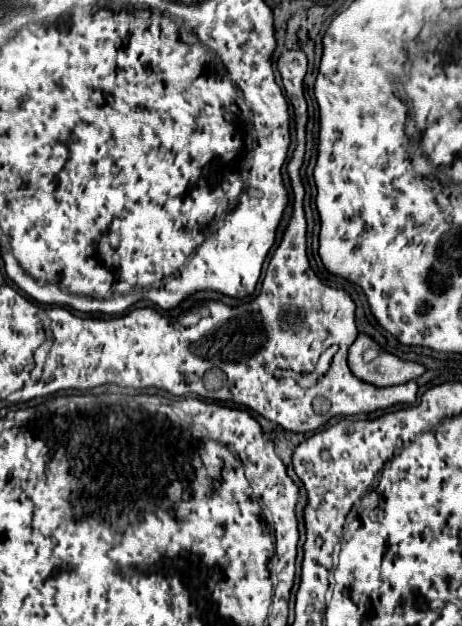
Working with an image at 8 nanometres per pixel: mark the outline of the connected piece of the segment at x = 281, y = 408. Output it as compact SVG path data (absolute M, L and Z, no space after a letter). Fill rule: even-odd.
M285 50L277 62L277 68L281 72L287 98L295 110L296 146L286 162L295 198L293 218L279 248L271 256L261 294L255 300L239 306L205 302L203 308L207 308L209 314L197 318L197 322L191 326L187 326L187 314L181 318L169 318L153 308L137 308L125 316L109 320L77 318L65 308L51 308L49 324L51 332L57 332L57 338L53 340L47 360L57 360L57 364L43 368L41 378L35 382L35 396L90 390L105 384L131 386L139 390L161 388L175 396L197 394L207 400L233 400L235 404L243 404L267 420L289 428L291 432L315 430L315 422L319 428L337 414L367 414L395 404L415 402L418 392L415 380L393 388L375 388L373 384L355 378L349 370L347 348L357 338L355 302L345 290L325 286L311 270L307 258L307 222L303 212L305 186L299 172L305 158L305 126L309 120L307 102L303 96L307 56L299 50ZM331 344L339 346L337 356L331 360L331 368L313 388L305 390L295 378L283 376L283 370L313 372L315 362ZM63 346L67 346L67 350L61 350ZM317 394L327 394L327 400L331 402L327 410L321 408L323 414L317 414L313 408L313 398ZM333 396L339 396L339 402L331 400Z

